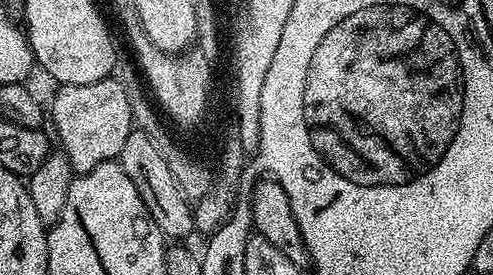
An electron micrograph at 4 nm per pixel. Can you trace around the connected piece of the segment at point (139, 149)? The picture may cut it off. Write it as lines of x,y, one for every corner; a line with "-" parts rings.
131,130
128,134
128,142
124,142
124,150
117,161
122,165
124,174
132,178
136,190
140,190
140,198
144,198
144,206
148,206
148,214
152,214
163,236
167,238
175,236
175,241
182,242
186,240
185,236
196,228
195,209
173,177
167,157
162,156
153,139
155,137
147,131

